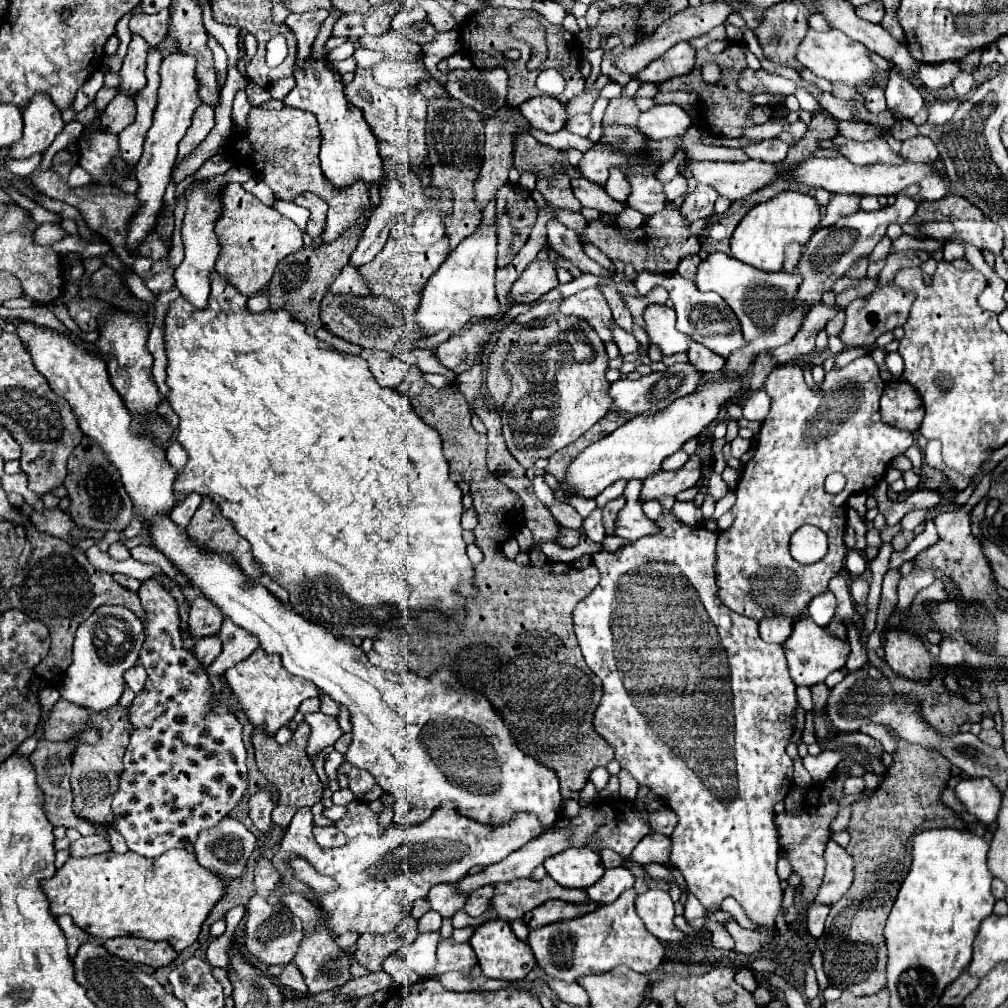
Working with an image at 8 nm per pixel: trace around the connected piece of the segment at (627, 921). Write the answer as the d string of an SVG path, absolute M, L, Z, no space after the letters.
M629 890L613 904L599 906L595 912L531 930L527 944L531 946L537 964L549 976L565 982L577 982L587 974L603 974L619 964L625 964L641 974L653 972L661 964L665 948L657 938L653 938L653 934L645 930L645 924L635 912L635 898L637 892Z

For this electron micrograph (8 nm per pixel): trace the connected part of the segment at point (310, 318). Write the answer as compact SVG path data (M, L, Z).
M367 222L357 224L349 230L345 230L337 240L323 244L323 246L307 246L305 250L297 250L293 254L289 254L287 258L283 258L275 272L273 278L269 282L269 292L271 292L271 310L283 308L287 312L291 312L297 320L301 320L309 334L315 334L323 322L319 318L319 306L323 300L323 294L329 290L329 286L333 284L333 280L341 274L343 266L349 264L349 258L353 254L353 250L357 248L357 242L365 230Z

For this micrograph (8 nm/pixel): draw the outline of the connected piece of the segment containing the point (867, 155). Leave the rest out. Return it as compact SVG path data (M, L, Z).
M835 134L831 138L831 142L835 144L837 152L841 156L845 156L849 162L853 164L873 164L873 162L905 162L905 158L901 158L899 154L891 152L889 144L881 138L869 140L869 142L857 142L851 138L845 138L841 134Z

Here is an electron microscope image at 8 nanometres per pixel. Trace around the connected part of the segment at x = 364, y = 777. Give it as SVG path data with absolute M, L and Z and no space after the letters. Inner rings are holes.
M347 762L341 764L339 770L349 776L349 790L355 794L355 800L371 802L371 800L381 798L383 790L381 790L381 786L375 782L375 778L367 770L355 768L355 766L347 764Z

